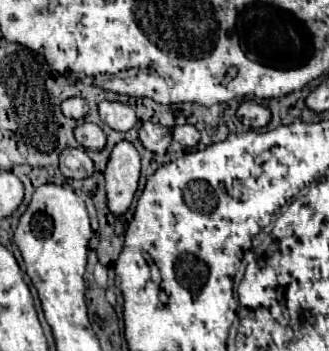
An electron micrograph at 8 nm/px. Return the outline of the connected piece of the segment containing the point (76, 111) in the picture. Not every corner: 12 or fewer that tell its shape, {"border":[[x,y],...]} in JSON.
{"border":[[81,97],[63,101],[65,117],[83,119],[89,107]]}

